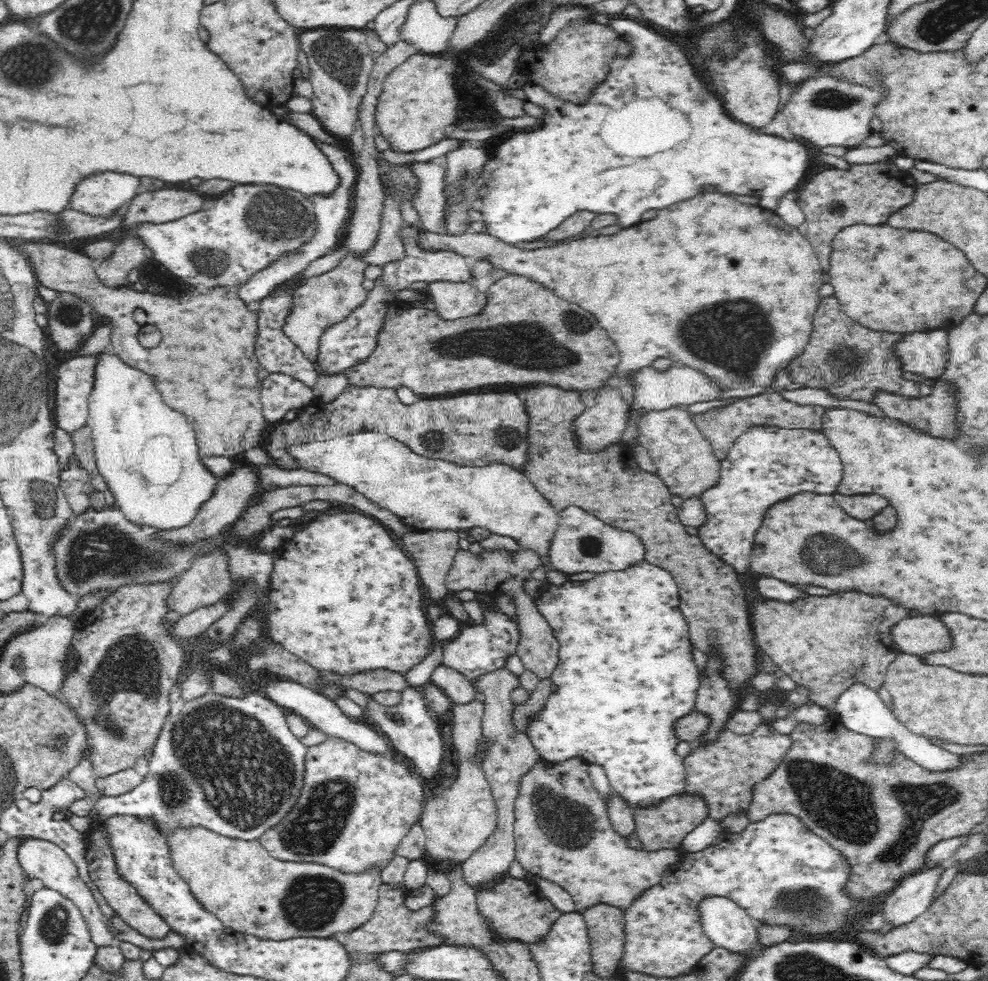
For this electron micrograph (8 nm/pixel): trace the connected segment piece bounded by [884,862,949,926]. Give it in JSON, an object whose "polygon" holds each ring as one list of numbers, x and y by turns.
{"polygon":[[934,863,918,875,905,879,884,902,884,917,894,926,924,915,944,878,949,863]]}

